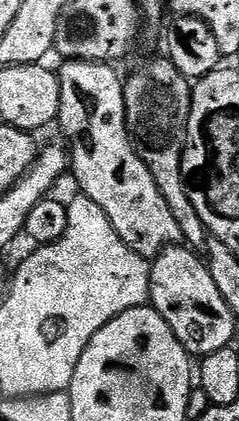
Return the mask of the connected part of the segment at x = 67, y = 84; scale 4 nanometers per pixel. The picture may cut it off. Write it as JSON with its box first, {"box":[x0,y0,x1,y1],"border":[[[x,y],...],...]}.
{"box":[58,60,184,258],"border":[[[70,60],[61,65],[61,68],[58,68],[60,78],[58,128],[64,131],[63,139],[70,145],[70,172],[71,175],[76,175],[76,184],[80,187],[77,189],[86,198],[90,198],[90,202],[102,206],[118,238],[122,238],[122,242],[126,242],[126,246],[130,246],[134,254],[154,258],[162,249],[179,245],[184,235],[178,228],[178,221],[174,218],[174,214],[170,214],[170,206],[166,206],[166,198],[162,198],[162,190],[158,190],[154,174],[146,170],[146,162],[142,162],[142,158],[136,153],[136,146],[128,132],[122,76],[112,69],[115,67],[111,63],[98,60]]]}

